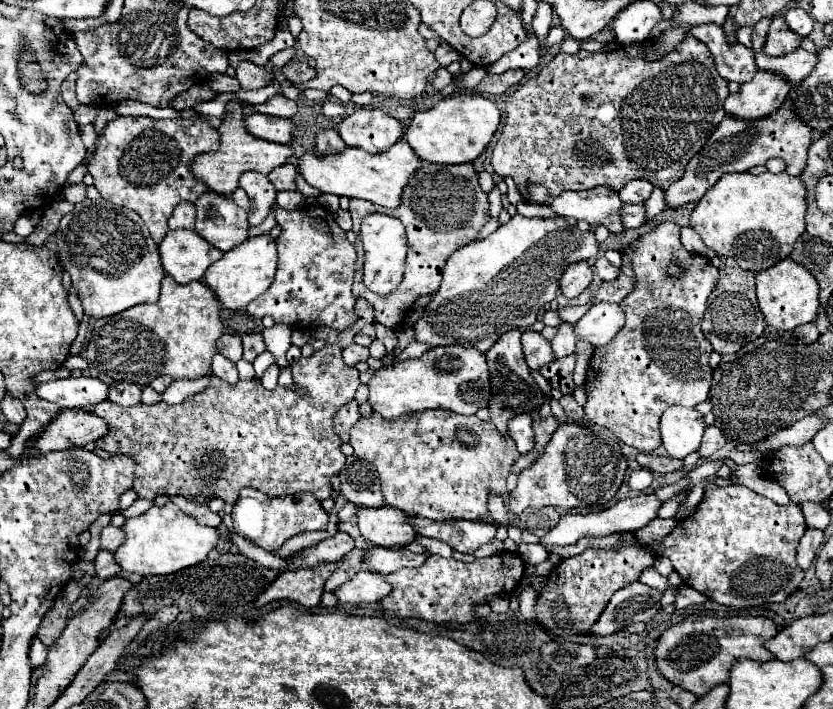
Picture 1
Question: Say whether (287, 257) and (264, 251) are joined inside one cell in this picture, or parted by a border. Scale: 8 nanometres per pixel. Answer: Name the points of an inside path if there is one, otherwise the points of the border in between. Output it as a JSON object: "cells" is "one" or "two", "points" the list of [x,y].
{"cells":"two","points":[[244,312],[248,303],[254,301],[256,297],[263,295],[274,282],[277,267],[276,239]]}

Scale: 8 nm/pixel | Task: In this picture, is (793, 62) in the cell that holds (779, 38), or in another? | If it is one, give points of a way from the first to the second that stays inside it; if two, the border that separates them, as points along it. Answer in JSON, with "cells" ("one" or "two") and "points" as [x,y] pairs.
{"cells":"two","points":[[761,52],[764,55],[768,55],[768,57],[781,57],[800,48]]}

